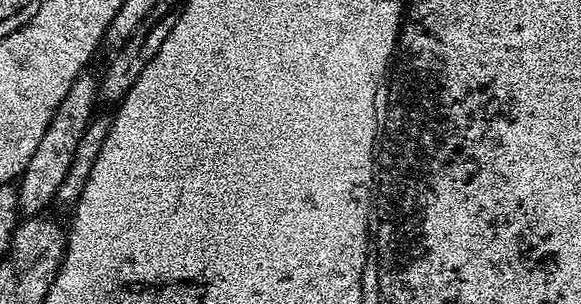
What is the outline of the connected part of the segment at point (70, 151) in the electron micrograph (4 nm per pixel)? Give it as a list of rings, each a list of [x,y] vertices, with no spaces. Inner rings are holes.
[[[88,72],[81,73],[80,77],[72,81],[70,92],[62,96],[62,104],[54,112],[46,132],[42,132],[42,140],[34,156],[30,156],[30,164],[21,172],[16,195],[18,196],[18,208],[24,218],[35,218],[43,215],[48,205],[56,202],[58,184],[66,176],[70,163],[74,161],[74,152],[78,148],[78,140],[82,140],[82,132],[86,132],[89,122],[94,117],[96,102],[98,103],[98,82],[91,78]]]

